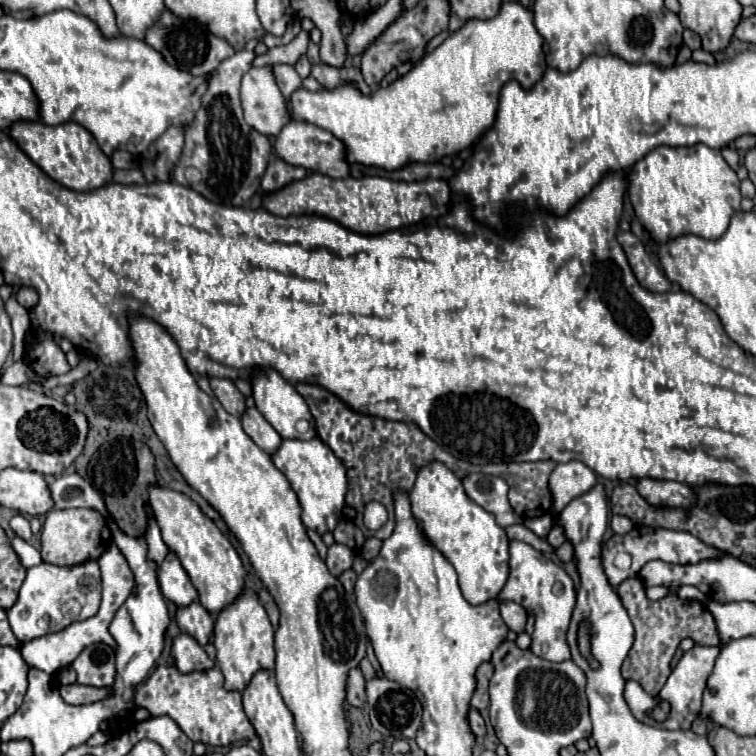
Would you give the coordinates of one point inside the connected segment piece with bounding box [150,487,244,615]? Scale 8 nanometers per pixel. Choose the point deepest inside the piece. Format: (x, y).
(213, 565)

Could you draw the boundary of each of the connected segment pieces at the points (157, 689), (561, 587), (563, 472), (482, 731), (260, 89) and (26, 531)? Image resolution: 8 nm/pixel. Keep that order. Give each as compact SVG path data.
M158 665L154 673L136 689L134 703L136 707L146 707L152 717L170 715L182 731L192 739L204 745L222 747L232 741L244 741L254 737L254 727L250 725L238 691L226 691L222 687L222 673L218 667L208 671L180 673L174 665Z
M510 541L510 577L506 581L506 587L498 595L498 601L516 601L532 611L536 627L532 633L530 651L534 651L534 655L548 661L570 659L566 631L576 605L576 591L570 575L562 567L554 565L550 559L546 561L542 553L536 551L532 545L522 541Z
M582 461L558 463L550 475L550 491L554 499L554 513L560 513L570 499L584 495L596 485L596 475Z
M472 709L472 711L470 711L470 727L472 727L472 731L474 731L474 735L476 735L476 737L486 735L486 723L484 723L482 715L480 715L476 709Z
M272 65L252 67L242 77L240 99L246 123L262 135L276 137L292 119L288 103L276 85Z
M14 515L12 521L10 521L10 527L14 529L14 533L16 533L18 537L22 537L22 539L26 539L26 541L32 537L30 522L26 517L22 517L22 515Z

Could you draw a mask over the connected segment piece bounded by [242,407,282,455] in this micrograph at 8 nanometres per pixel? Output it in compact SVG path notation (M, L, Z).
M252 407L252 409L248 409L246 413L244 413L244 417L242 417L242 427L244 427L244 431L252 437L252 441L262 449L262 451L266 451L266 453L276 453L276 449L280 447L280 443L282 443L282 437L274 431L274 427L262 417L262 413L256 409L256 407Z

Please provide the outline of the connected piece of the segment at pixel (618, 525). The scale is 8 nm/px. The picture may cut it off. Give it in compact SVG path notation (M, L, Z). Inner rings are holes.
M614 515L614 517L612 517L612 521L610 521L610 527L614 529L614 533L618 533L618 535L624 535L624 533L628 533L630 529L634 528L634 523L632 523L630 519L626 519L626 517Z

